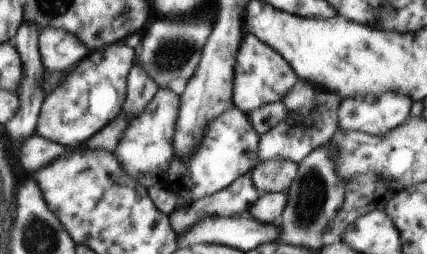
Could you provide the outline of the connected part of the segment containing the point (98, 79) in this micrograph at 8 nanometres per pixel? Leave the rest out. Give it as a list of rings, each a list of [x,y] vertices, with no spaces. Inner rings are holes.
[[[123,42],[91,51],[60,84],[60,88],[56,88],[56,92],[48,92],[42,104],[36,134],[48,136],[48,140],[56,140],[64,146],[86,143],[121,114],[126,100],[127,78],[137,59],[137,49]]]

